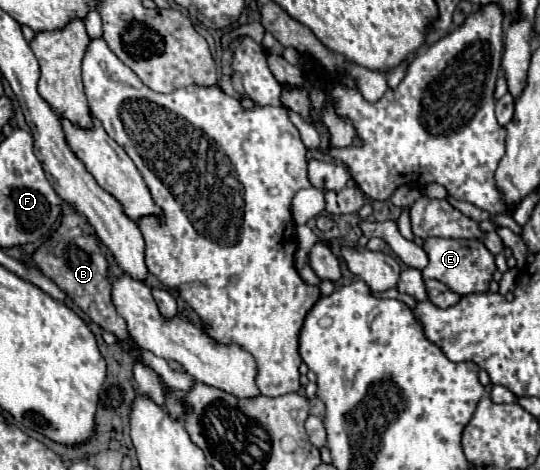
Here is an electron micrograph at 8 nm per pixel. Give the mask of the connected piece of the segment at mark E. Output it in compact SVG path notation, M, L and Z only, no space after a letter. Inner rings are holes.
M427 239L423 249L429 255L429 265L423 269L423 279L437 279L445 283L451 291L459 295L469 293L485 293L489 289L489 281L493 279L495 259L493 253L481 241L467 239Z

